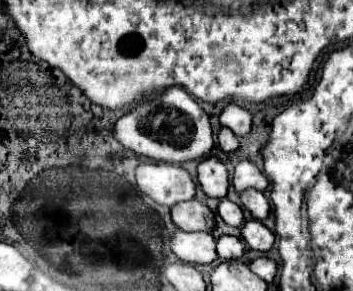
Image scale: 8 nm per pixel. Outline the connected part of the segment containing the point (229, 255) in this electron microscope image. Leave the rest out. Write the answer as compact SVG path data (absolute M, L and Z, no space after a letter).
M222 236L216 242L216 250L220 260L236 260L244 256L244 242L236 236Z

